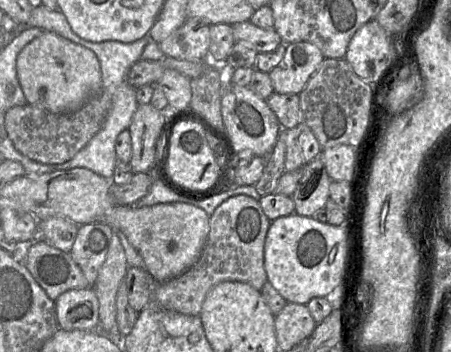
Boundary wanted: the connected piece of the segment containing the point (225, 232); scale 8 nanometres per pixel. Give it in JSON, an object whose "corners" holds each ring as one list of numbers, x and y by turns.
{"corners":[[237,195,225,200,209,219,208,237,196,264,174,279,157,283,155,302,170,312,199,316,207,293,221,282,242,282,261,291,267,282,264,244,270,223,255,199]]}

